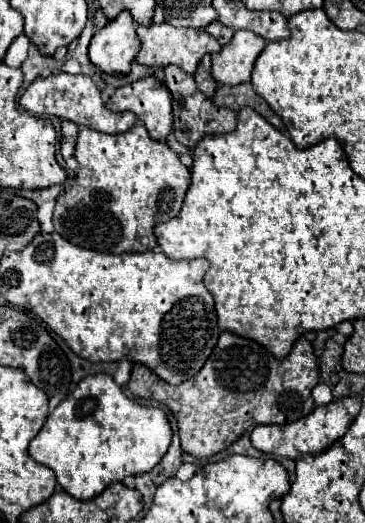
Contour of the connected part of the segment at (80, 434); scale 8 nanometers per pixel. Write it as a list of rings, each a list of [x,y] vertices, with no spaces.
[[[107,373],[89,375],[47,417],[43,429],[29,443],[29,455],[57,475],[59,485],[75,499],[93,499],[109,483],[127,475],[151,471],[167,453],[171,427],[165,411],[139,405]]]

